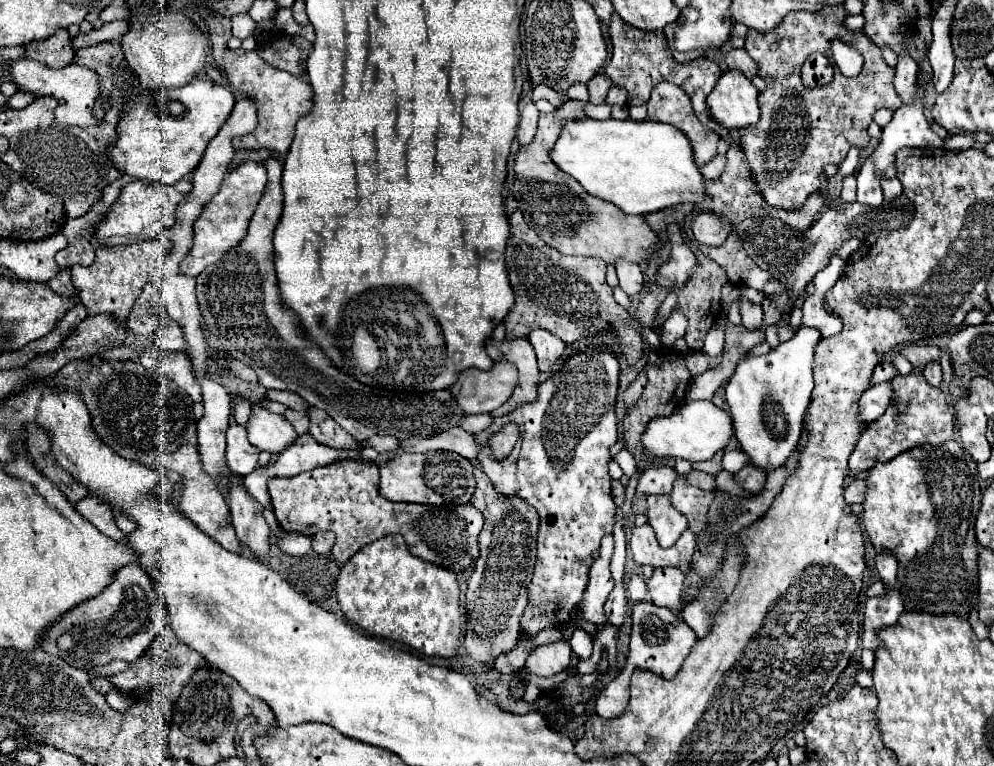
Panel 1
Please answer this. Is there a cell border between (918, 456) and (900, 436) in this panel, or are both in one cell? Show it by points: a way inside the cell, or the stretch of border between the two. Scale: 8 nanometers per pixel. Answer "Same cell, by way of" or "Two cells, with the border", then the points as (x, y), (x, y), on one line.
Two cells, with the border (873, 465), (876, 462), (890, 461), (897, 455), (903, 454), (903, 451), (908, 451), (925, 443), (931, 443), (934, 446), (943, 445)

